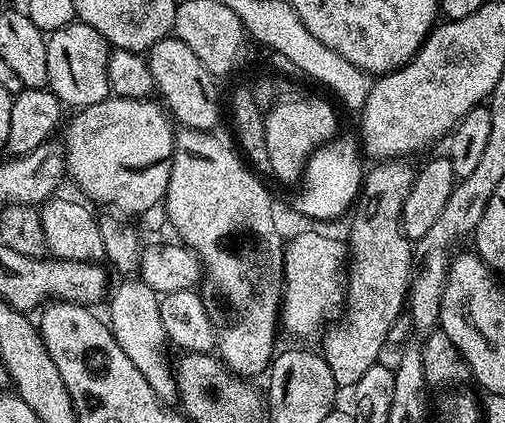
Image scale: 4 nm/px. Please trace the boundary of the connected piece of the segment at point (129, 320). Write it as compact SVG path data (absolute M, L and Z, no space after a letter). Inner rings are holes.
M134 279L134 281L120 282L115 289L113 286L108 297L109 301L110 334L114 336L124 355L132 359L132 363L136 365L136 371L140 371L140 375L148 379L152 391L156 391L158 398L167 403L173 402L178 396L178 384L174 382L172 361L166 358L166 353L162 350L164 347L167 348L168 342L164 323L160 323L159 294L154 293L152 287L148 287L141 279Z

